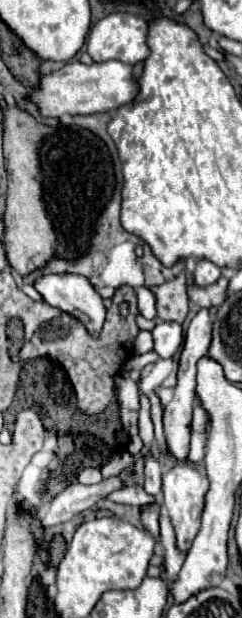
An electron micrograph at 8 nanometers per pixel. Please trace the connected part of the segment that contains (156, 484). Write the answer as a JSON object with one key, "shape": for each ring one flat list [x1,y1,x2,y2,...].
{"shape":[[153,457,147,459,147,463,145,463,145,485,143,485,143,489,153,497,157,497,161,493,161,467]]}

